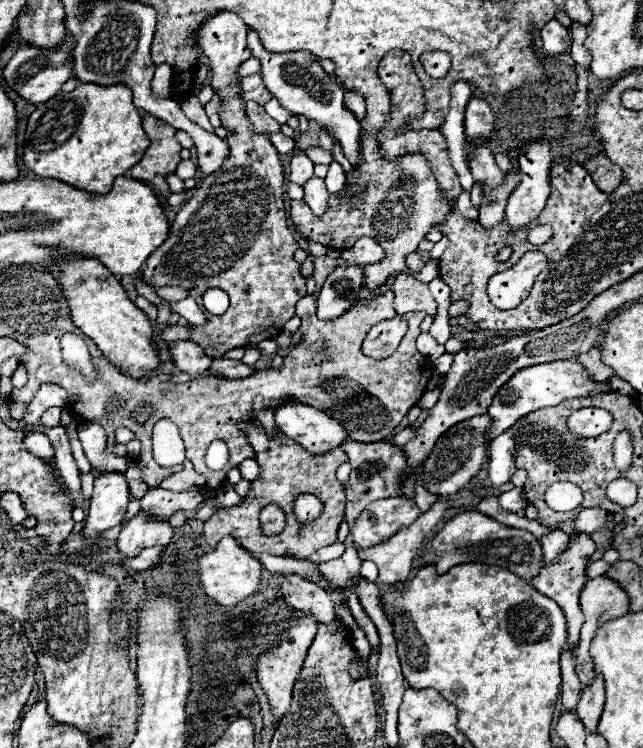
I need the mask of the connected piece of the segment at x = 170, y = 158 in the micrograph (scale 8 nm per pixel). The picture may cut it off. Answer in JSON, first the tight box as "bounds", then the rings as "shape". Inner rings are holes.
{"bounds":[130,114,182,196],"shape":[[[144,114],[142,126],[146,134],[150,136],[150,146],[144,152],[142,160],[130,170],[130,176],[136,180],[146,182],[148,186],[154,188],[156,194],[168,196],[170,188],[166,184],[166,176],[172,174],[180,162],[180,150],[182,146],[178,144],[176,128],[166,126],[164,122],[152,118],[150,114]]]}

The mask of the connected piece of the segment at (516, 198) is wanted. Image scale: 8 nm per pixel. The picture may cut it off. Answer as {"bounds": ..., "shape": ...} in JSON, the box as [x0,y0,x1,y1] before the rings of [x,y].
{"bounds":[506,140,552,228],"shape":[[[536,140],[522,146],[520,176],[522,182],[514,190],[506,206],[506,220],[512,228],[522,228],[532,222],[544,208],[550,196],[548,172],[552,166],[548,140]]]}

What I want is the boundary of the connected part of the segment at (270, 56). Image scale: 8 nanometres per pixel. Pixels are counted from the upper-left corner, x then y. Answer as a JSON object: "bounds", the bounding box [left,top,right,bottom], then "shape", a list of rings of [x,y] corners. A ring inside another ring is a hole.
{"bounds":[248,30,360,164],"shape":[[[250,30],[248,34],[248,46],[252,50],[252,56],[262,62],[260,74],[264,76],[264,84],[274,94],[274,98],[278,98],[280,104],[284,104],[284,108],[288,108],[292,114],[302,114],[308,120],[316,120],[322,128],[326,128],[332,134],[332,138],[336,138],[342,144],[346,158],[352,164],[356,164],[360,150],[360,122],[348,108],[344,108],[342,86],[322,70],[322,66],[310,52],[268,52],[254,30]]]}

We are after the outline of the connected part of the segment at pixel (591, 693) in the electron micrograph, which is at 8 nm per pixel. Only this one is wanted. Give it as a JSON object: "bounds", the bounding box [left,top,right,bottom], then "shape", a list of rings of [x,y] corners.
{"bounds":[578,676,604,732],"shape":[[[600,676],[594,678],[594,682],[582,690],[582,698],[578,704],[578,718],[586,726],[588,732],[598,732],[598,720],[604,706],[604,682]]]}

